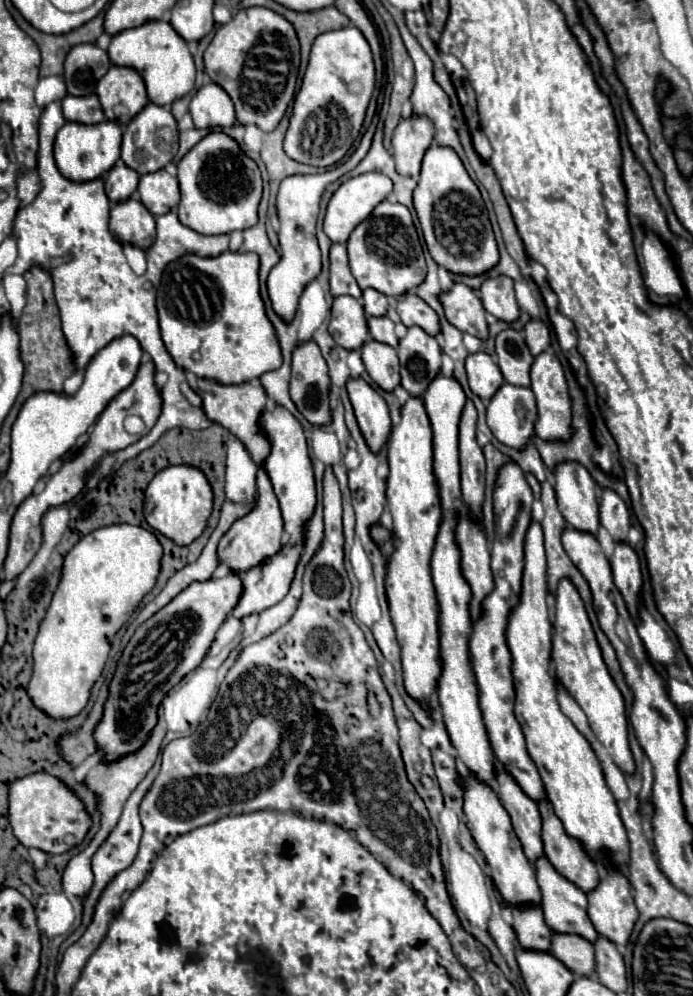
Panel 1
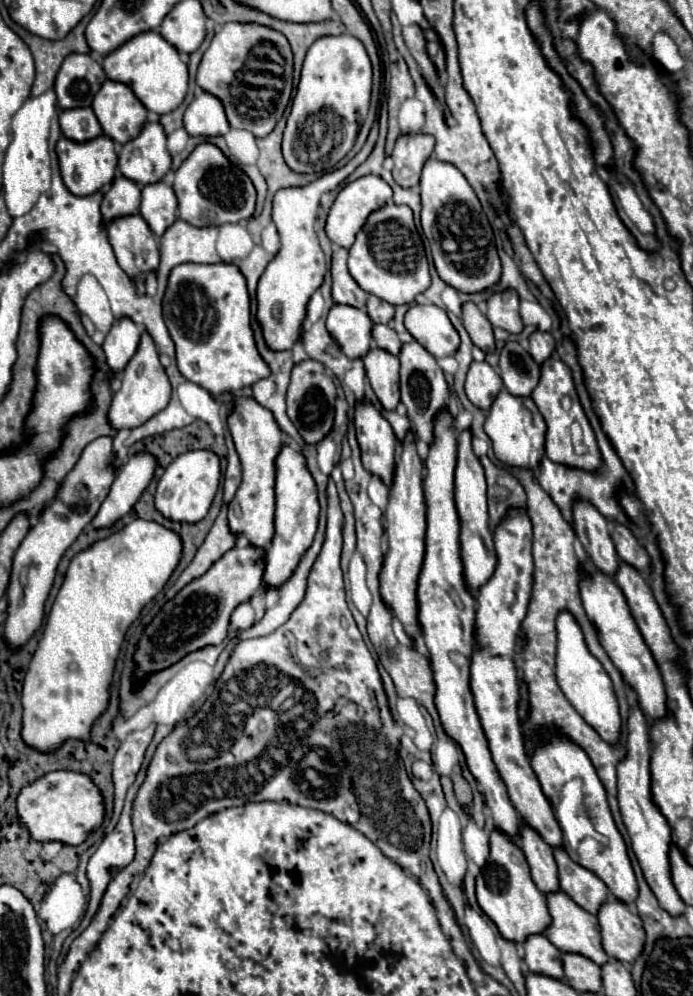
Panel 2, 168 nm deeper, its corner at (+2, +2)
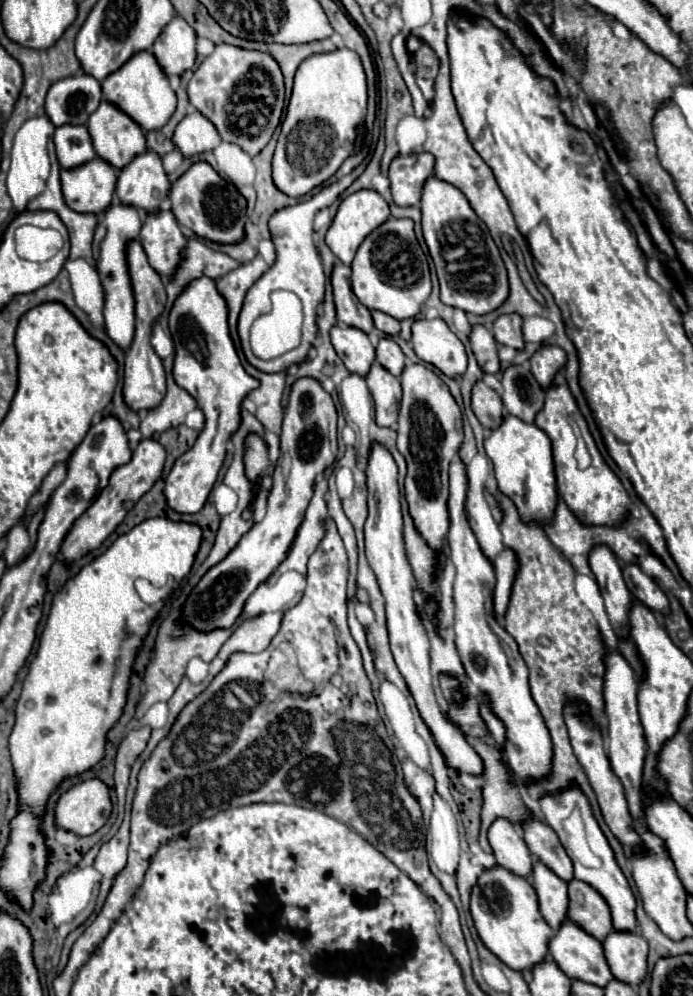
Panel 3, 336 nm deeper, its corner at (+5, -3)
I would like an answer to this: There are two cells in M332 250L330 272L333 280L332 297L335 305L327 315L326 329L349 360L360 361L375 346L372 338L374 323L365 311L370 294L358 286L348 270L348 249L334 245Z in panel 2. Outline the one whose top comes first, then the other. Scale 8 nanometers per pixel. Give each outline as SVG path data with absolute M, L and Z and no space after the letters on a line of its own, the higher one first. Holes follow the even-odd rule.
M334 245L331 261L331 276L333 280L332 297L335 303L366 309L367 294L353 280L348 270L348 249Z
M335 303L327 315L327 330L329 334L337 341L337 345L349 360L360 361L375 343L372 338L373 320L364 309L353 308L353 306L341 305Z

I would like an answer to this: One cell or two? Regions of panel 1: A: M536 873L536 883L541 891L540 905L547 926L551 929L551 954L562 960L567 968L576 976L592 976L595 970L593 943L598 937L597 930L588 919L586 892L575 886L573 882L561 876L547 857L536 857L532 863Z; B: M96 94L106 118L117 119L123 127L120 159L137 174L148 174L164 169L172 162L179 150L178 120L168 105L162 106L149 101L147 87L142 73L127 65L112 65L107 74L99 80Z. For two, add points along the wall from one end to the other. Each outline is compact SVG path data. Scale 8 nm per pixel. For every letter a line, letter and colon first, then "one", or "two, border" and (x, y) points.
A: two, border (552, 931), (573, 932), (582, 935), (592, 943)
B: two, border (148, 100), (136, 114), (124, 128)

